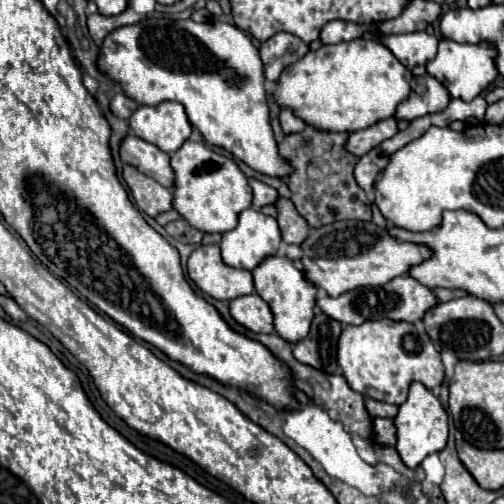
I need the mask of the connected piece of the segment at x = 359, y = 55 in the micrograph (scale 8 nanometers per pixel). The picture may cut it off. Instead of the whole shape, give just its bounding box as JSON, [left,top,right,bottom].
[272,39,412,131]

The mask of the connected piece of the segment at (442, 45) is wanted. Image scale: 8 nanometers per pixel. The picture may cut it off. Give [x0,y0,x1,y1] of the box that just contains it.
[426,39,498,101]

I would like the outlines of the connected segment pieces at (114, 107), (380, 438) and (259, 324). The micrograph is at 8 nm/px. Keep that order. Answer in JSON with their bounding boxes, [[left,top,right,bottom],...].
[[110,91,138,119],[372,419,396,447],[230,293,274,333]]

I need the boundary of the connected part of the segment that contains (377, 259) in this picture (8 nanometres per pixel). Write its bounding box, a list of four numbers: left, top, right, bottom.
[300,221,430,297]

